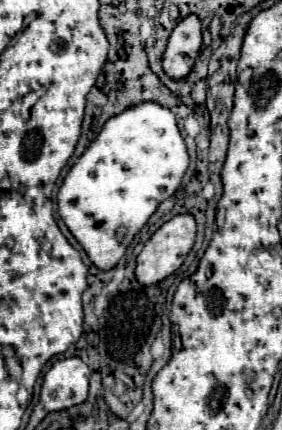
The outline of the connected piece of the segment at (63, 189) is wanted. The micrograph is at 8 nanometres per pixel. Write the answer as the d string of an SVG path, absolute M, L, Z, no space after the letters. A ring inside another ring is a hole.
M156 102L138 104L110 118L104 124L102 132L88 146L88 150L72 166L72 170L64 178L64 184L58 190L58 214L72 232L72 236L80 242L92 264L98 270L112 270L124 256L126 244L142 230L142 226L160 206L160 202L168 200L178 190L186 168L188 152L176 126L174 114ZM122 226L128 228L128 234L124 236L124 240L118 240L116 232Z

